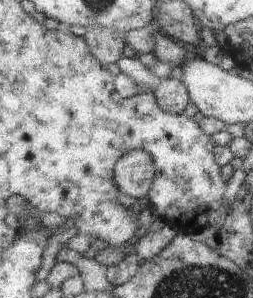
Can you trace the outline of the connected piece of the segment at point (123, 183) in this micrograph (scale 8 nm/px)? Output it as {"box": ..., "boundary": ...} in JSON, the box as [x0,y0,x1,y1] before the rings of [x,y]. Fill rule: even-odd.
{"box":[116,151,156,197],"boundary":[[[131,151],[116,165],[116,184],[131,197],[149,197],[154,179],[156,163],[146,151]]]}

